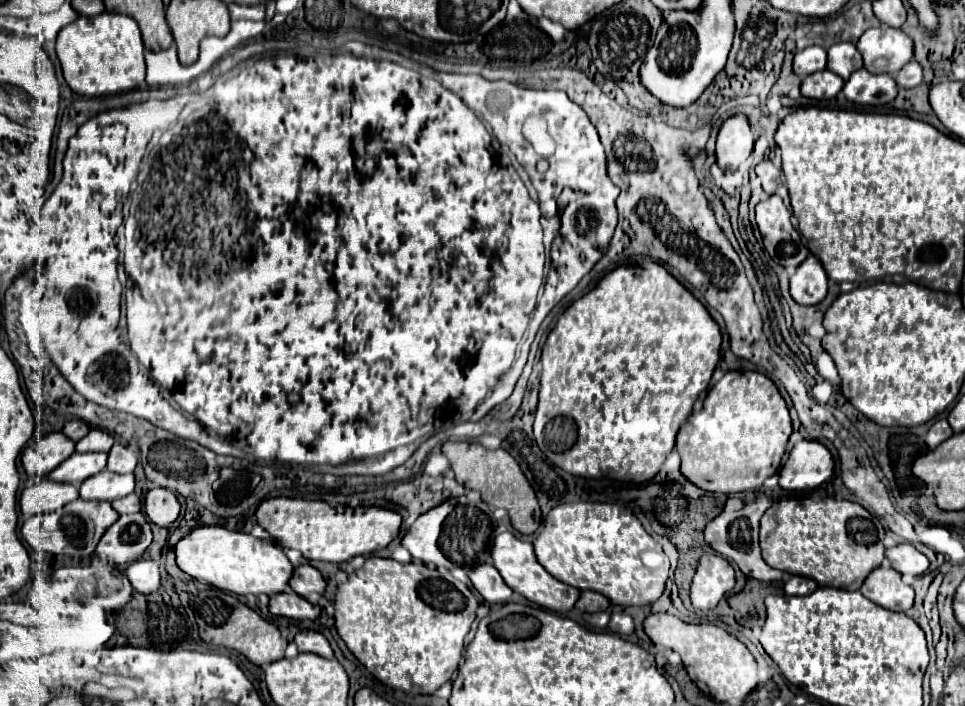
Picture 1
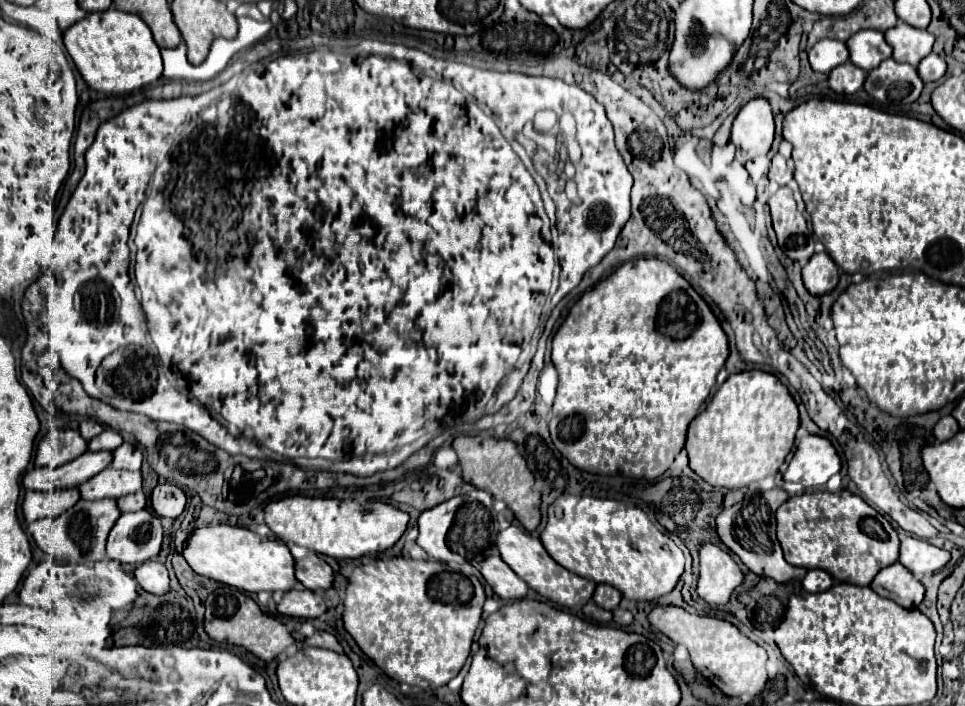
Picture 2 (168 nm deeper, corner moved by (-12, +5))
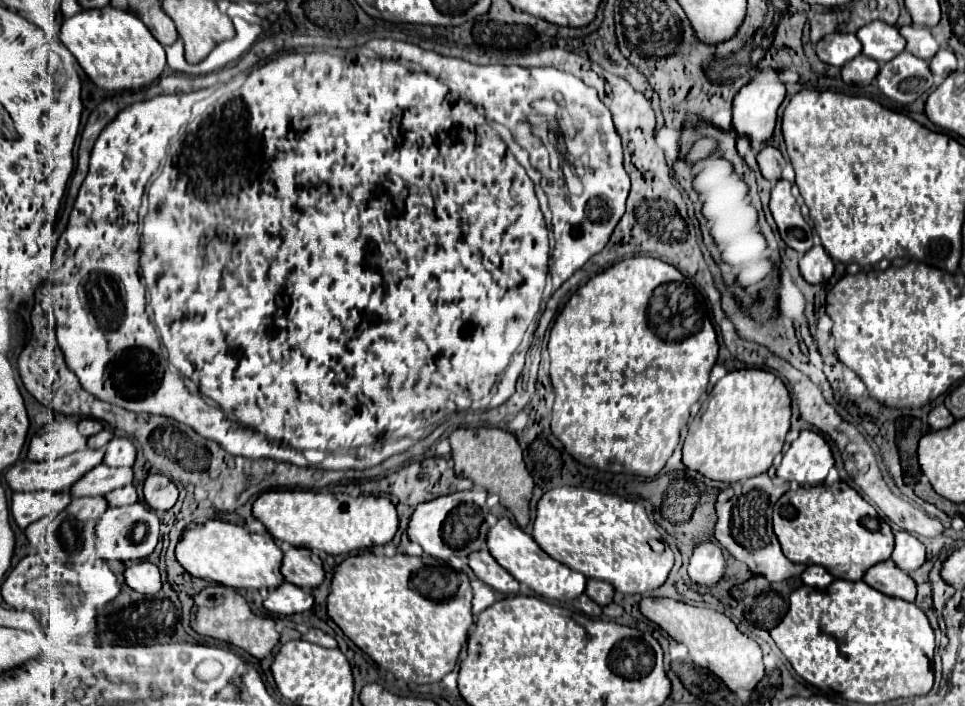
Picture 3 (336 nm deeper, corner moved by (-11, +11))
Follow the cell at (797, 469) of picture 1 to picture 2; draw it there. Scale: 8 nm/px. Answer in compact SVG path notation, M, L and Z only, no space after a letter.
M805 435L801 437L793 459L783 473L785 481L801 483L805 489L825 485L827 479L841 469L841 459L837 449L827 437Z

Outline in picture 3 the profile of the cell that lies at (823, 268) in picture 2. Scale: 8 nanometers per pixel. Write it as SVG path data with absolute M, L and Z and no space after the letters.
M814 232L812 234L814 245L804 257L802 257L802 277L816 285L816 283L824 283L828 281L832 275L834 275L834 261L830 259L830 255L824 251L824 247L821 245L821 240Z

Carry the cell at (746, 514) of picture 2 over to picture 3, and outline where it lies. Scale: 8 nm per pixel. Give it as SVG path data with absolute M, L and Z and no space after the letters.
M766 473L764 475L758 475L758 477L750 477L750 479L744 479L736 485L736 495L718 505L716 513L718 513L718 523L714 527L714 539L724 547L728 549L728 553L746 563L748 569L754 573L754 575L762 575L766 577L770 583L774 581L786 581L786 579L792 579L792 577L798 577L802 575L802 571L806 569L804 565L796 565L796 563L790 563L782 551L780 551L780 543L772 531L772 523L770 523L770 515L772 515L772 507L774 503L778 501L778 497L782 497L786 491L788 491L788 483L782 483L782 485L776 485Z

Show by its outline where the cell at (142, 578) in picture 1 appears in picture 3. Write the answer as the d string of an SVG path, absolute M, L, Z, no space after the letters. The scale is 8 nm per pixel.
M140 561L140 563L130 565L124 571L124 581L132 591L142 593L142 595L156 595L162 589L160 571L150 561Z

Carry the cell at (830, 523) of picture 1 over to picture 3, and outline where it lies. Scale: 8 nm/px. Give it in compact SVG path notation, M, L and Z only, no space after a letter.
M844 481L830 487L798 486L784 493L774 505L772 525L782 553L792 563L822 565L836 579L860 581L874 563L890 559L890 551L894 549L890 526Z

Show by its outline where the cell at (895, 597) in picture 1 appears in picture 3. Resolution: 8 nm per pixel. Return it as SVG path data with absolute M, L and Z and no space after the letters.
M890 559L870 567L866 571L866 575L862 577L862 581L890 597L900 597L904 601L914 601L914 597L916 597L914 579L906 571L898 569L894 565L894 561L890 561Z

